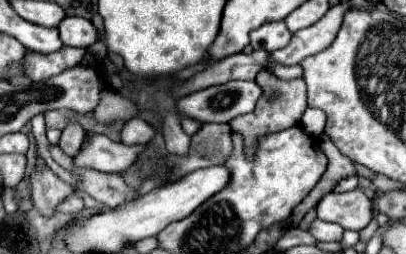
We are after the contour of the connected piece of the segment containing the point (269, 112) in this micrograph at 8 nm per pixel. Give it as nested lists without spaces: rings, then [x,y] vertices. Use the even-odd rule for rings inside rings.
[[[261,69],[257,73],[257,77],[255,77],[255,83],[263,89],[263,95],[257,101],[255,111],[236,117],[230,122],[232,130],[243,135],[243,139],[245,139],[245,157],[247,159],[255,157],[257,141],[261,137],[297,125],[301,121],[303,111],[307,109],[307,87],[305,87],[305,79],[303,77],[297,77],[297,79],[291,79],[291,81],[283,81],[283,79],[275,77],[271,71]]]

